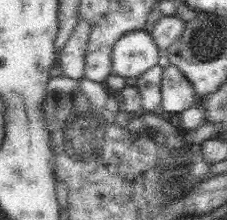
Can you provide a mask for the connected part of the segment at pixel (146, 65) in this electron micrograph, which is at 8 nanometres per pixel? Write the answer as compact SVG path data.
M135 30L117 43L114 71L123 77L140 78L156 67L164 52L147 30Z

